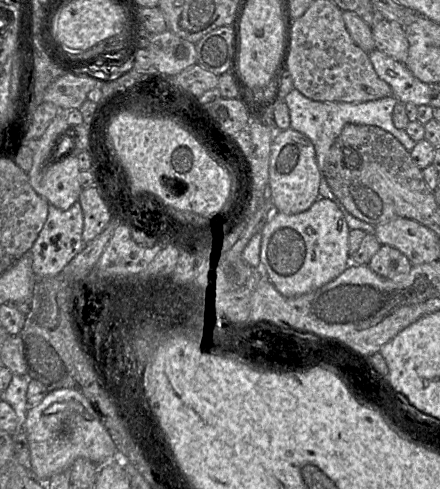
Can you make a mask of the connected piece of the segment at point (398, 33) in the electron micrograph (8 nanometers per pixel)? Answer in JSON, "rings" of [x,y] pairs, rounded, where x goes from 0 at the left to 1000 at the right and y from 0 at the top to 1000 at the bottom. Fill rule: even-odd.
{"rings":[[[868,39],[845,55],[845,70],[857,102],[920,131],[927,119],[930,86],[914,51]]]}

